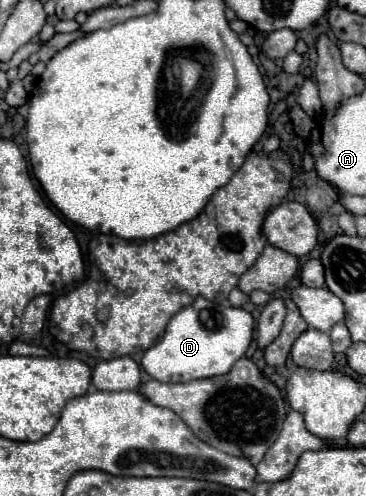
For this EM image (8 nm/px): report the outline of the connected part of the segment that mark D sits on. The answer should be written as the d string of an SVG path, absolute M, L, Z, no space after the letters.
M199 296L191 306L183 308L169 320L163 338L143 354L141 366L159 382L189 382L223 376L245 356L253 340L253 324L253 316L247 310L221 306Z

